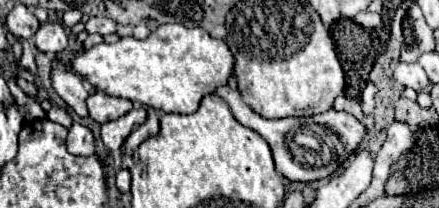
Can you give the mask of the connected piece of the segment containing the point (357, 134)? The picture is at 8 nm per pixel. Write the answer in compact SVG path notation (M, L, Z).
M225 87L217 89L217 95L225 99L225 103L231 107L235 119L259 133L271 147L275 169L287 177L289 181L317 181L323 177L329 177L337 171L337 167L363 143L365 137L365 125L355 119L351 113L329 109L325 113L313 115L313 117L287 117L287 119L263 119L255 111L249 109L249 105L243 103L239 91Z

